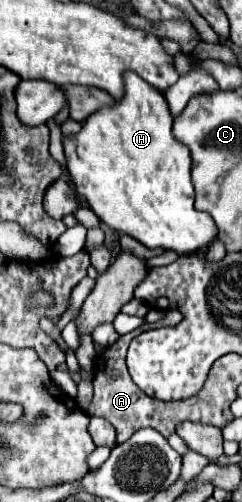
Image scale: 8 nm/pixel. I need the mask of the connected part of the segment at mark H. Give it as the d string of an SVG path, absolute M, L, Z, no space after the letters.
M127 71L123 75L125 95L113 105L107 105L89 115L79 133L63 135L63 151L67 171L75 183L75 191L87 199L89 209L111 229L131 235L145 247L173 249L177 253L195 253L207 249L215 239L215 221L193 207L193 183L191 183L191 153L173 137L173 115L169 103L161 91L153 89L137 73Z

